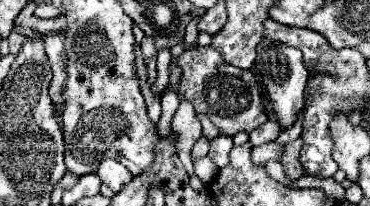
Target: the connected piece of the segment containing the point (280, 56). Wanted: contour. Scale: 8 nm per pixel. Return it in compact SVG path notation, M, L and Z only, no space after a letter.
M262 40L256 50L258 50L256 64L254 64L256 72L262 74L262 84L272 102L280 130L288 130L294 126L298 112L304 106L304 88L306 88L306 80L308 80L308 70L302 62L302 54L298 48L282 46L282 44L270 42L270 40Z

